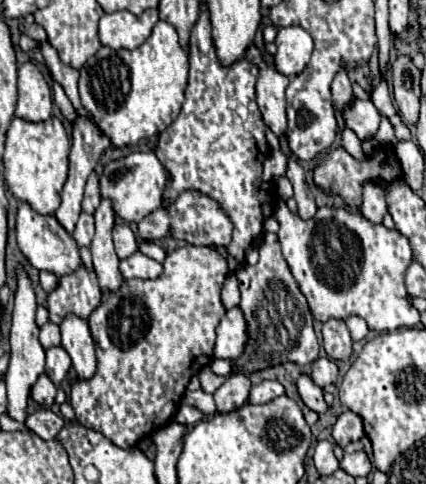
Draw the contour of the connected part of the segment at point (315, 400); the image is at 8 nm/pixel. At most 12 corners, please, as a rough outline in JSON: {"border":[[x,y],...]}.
{"border":[[309,373],[297,377],[297,389],[311,411],[323,415],[327,403],[323,389],[313,383]]}

